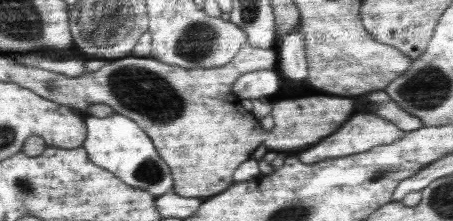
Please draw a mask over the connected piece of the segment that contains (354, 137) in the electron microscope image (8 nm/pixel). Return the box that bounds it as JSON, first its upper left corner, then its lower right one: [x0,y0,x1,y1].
[297,113,405,165]

